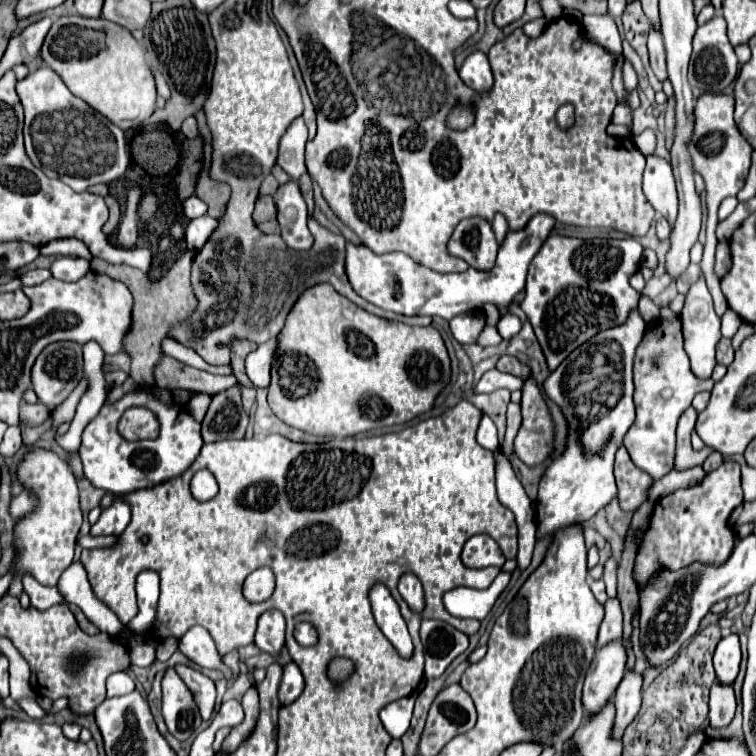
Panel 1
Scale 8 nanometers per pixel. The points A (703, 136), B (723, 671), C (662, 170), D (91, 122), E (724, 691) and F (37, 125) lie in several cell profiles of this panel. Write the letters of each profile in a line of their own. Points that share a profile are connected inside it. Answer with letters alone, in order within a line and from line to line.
A
B
C
D F
E

